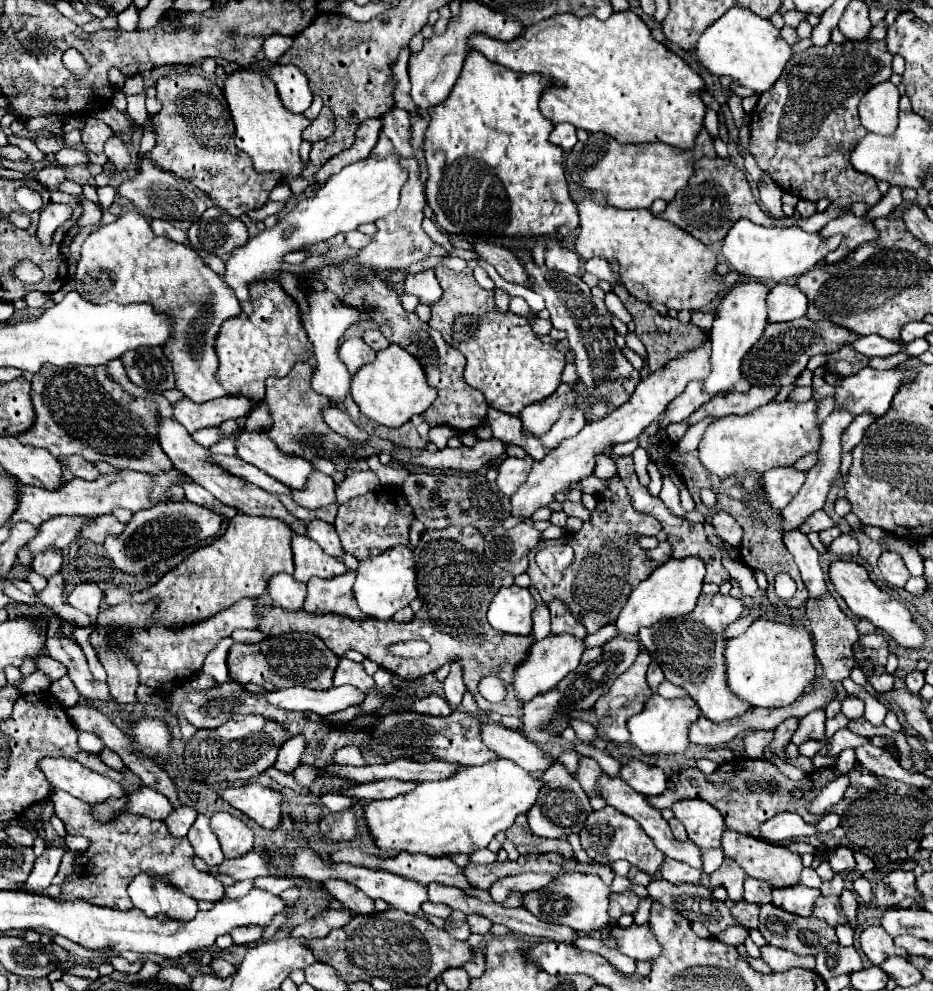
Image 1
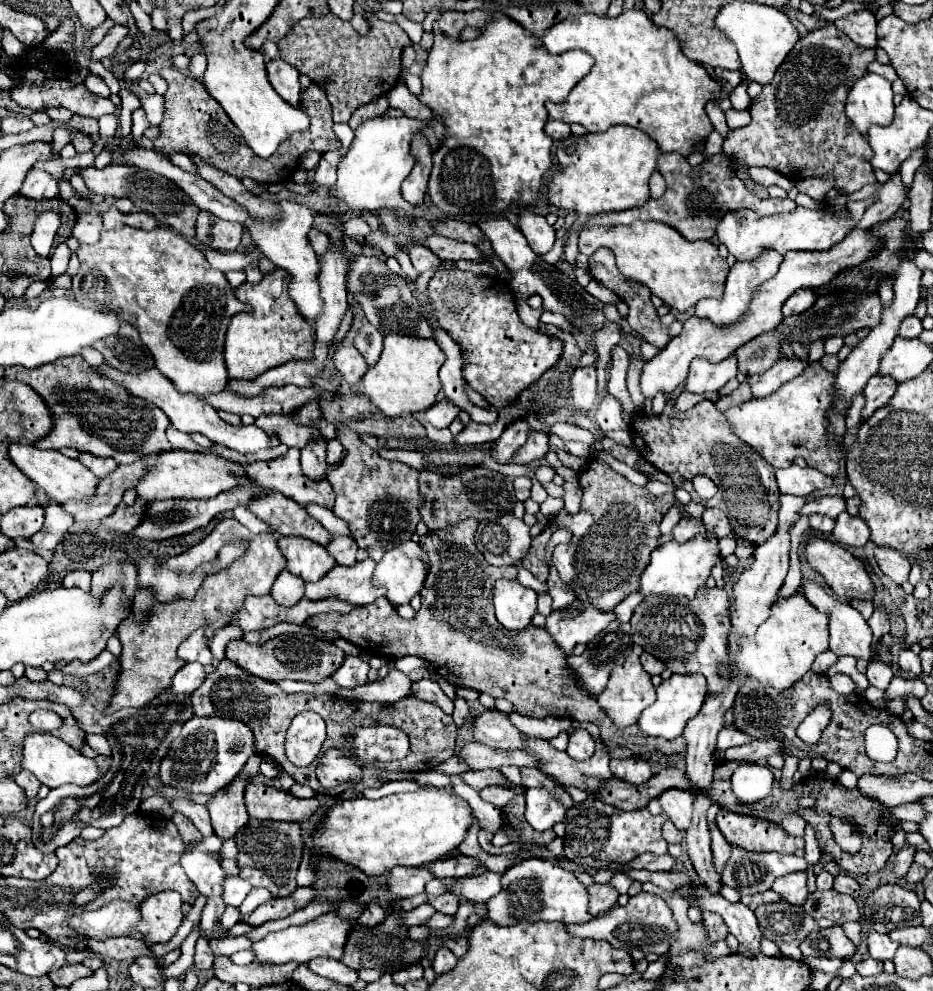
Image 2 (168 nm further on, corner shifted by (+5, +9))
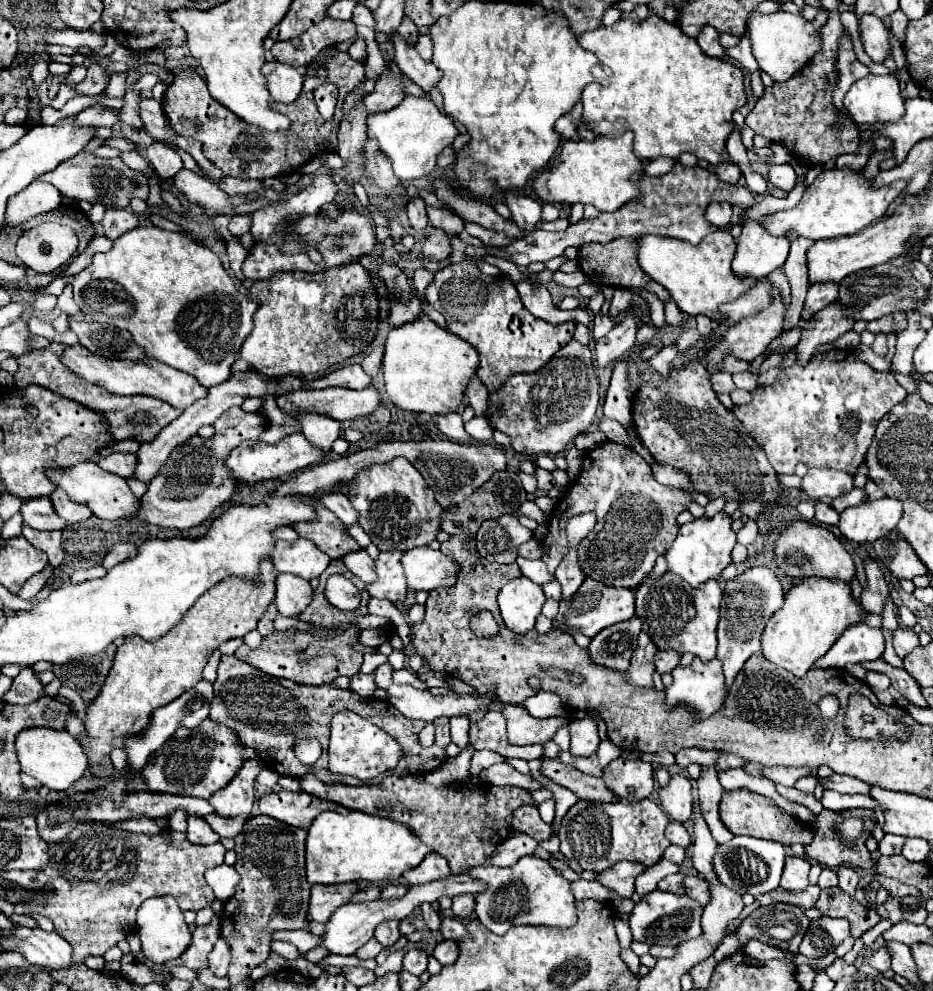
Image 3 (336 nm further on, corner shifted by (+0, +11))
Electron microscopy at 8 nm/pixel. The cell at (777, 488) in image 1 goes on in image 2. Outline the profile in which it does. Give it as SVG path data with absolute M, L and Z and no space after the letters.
M792 463L786 469L776 469L776 479L780 493L790 495L810 495L812 491L832 485L832 479L820 473L818 469L798 467L796 463Z

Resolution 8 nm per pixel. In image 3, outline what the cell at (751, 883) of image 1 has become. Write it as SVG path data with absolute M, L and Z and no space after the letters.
M733 837L731 841L717 845L713 855L713 871L717 879L739 895L751 893L753 897L769 893L779 887L781 871L785 865L785 847L775 841L765 841L757 837Z

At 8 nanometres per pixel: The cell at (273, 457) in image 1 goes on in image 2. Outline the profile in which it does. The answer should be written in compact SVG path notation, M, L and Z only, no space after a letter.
M102 367L98 369L102 375L114 379L116 383L124 385L124 389L148 403L154 403L156 407L160 407L164 413L166 413L168 419L172 421L172 425L178 429L178 431L184 431L184 433L202 433L206 435L210 441L214 443L222 443L234 451L240 451L244 455L250 455L250 453L256 453L260 449L270 449L272 447L272 441L270 441L270 435L266 431L262 431L260 427L256 425L240 425L240 427L234 427L226 421L220 421L220 415L214 407L208 407L202 397L196 397L193 393L178 393L172 383L168 383L168 379L164 379L164 375L160 375L158 369L150 369L150 371L142 371L142 373L122 373L122 371L116 371L114 367Z

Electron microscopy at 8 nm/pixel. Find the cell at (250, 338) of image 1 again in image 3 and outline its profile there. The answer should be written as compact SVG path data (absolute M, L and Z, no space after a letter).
M359 263L333 267L327 273L317 273L317 275L311 273L307 275L301 271L275 273L267 281L253 283L249 293L259 301L259 308L253 315L255 321L253 333L245 339L241 347L241 359L249 361L259 373L267 377L313 375L313 373L323 375L331 371L335 365L365 351L367 345L371 345L373 339L377 337L379 297L375 293L369 271Z

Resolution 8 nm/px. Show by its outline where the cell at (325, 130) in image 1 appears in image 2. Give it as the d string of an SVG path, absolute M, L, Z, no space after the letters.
M166 67L166 69L160 69L158 73L168 83L168 91L164 95L164 99L166 99L164 119L158 125L160 135L156 139L152 139L152 143L154 143L154 149L166 157L172 157L174 153L184 153L184 155L192 153L192 155L200 157L204 163L214 165L220 171L234 175L236 179L248 177L248 179L264 185L264 183L290 181L294 171L298 169L294 165L298 163L298 157L304 151L312 149L318 153L326 153L326 151L340 147L340 141L332 131L332 125L334 125L332 107L324 95L324 89L316 83L312 83L310 89L306 89L302 93L302 105L306 105L306 113L310 115L310 127L306 131L290 135L282 143L282 149L278 149L276 155L272 155L270 159L256 159L256 155L252 155L252 151L248 151L248 147L244 147L244 139L240 139L240 131L236 131L236 125L224 113L220 103L216 99L212 99L212 95L208 95L202 81L194 79L190 73L184 75L184 71L176 69L176 67Z

